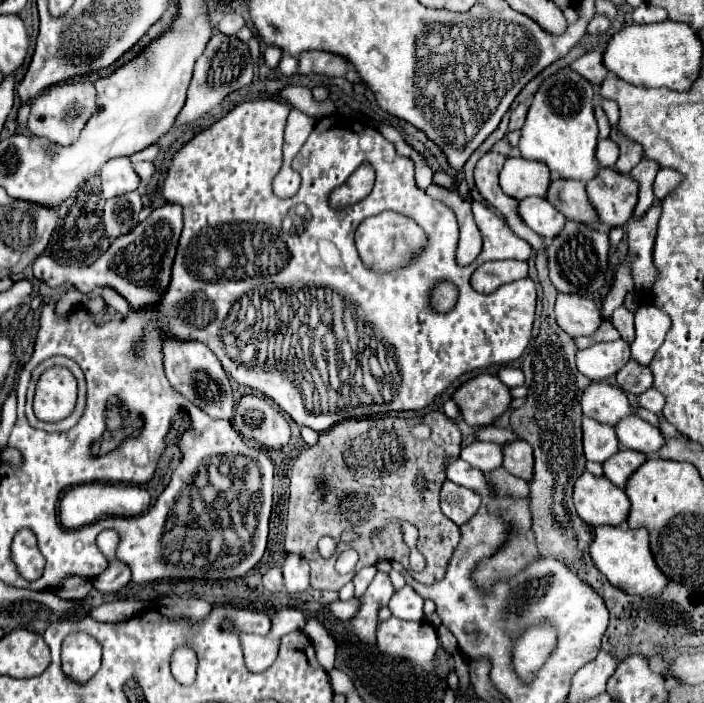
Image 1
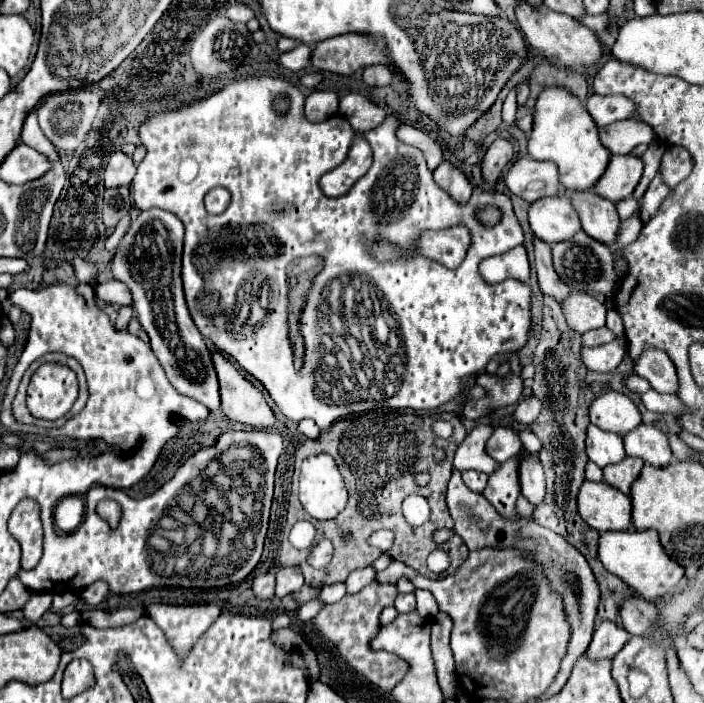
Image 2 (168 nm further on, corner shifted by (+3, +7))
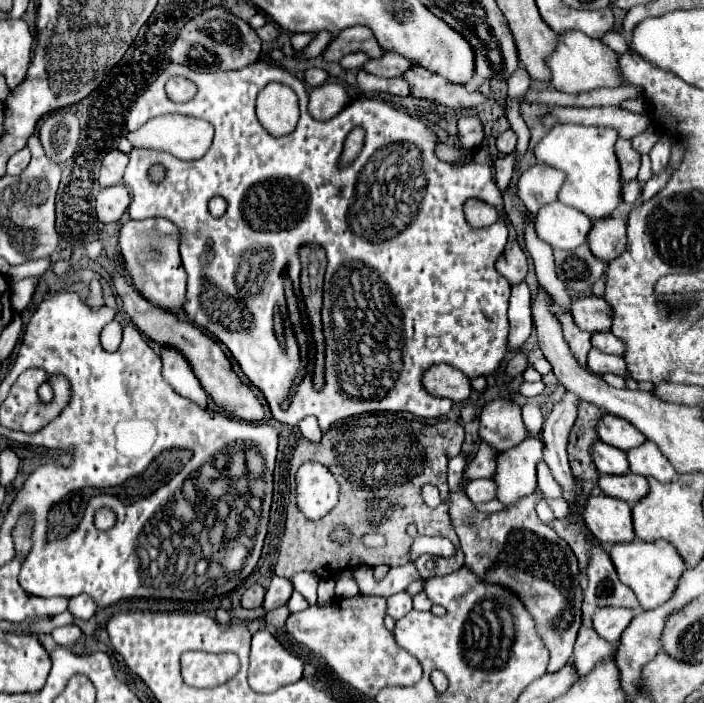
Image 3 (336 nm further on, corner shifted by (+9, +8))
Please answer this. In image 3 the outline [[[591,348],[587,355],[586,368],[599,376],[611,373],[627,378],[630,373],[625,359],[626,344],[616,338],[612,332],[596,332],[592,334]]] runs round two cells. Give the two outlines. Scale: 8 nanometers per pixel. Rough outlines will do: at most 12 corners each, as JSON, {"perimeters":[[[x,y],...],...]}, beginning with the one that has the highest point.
{"perimeters":[[[612,332],[592,334],[601,352],[623,357],[626,344]],[[591,348],[586,368],[627,378],[625,359]]]}

